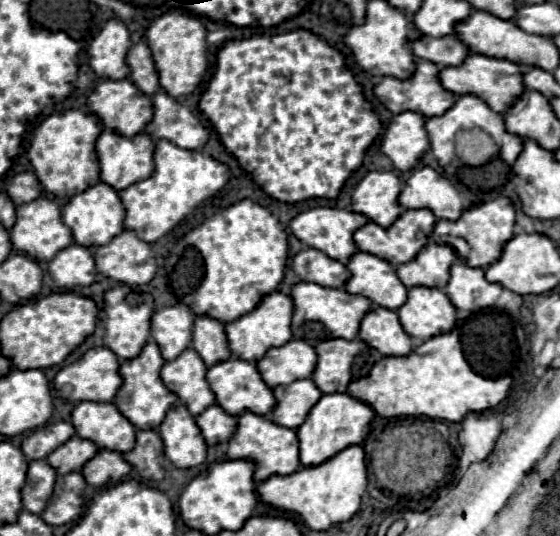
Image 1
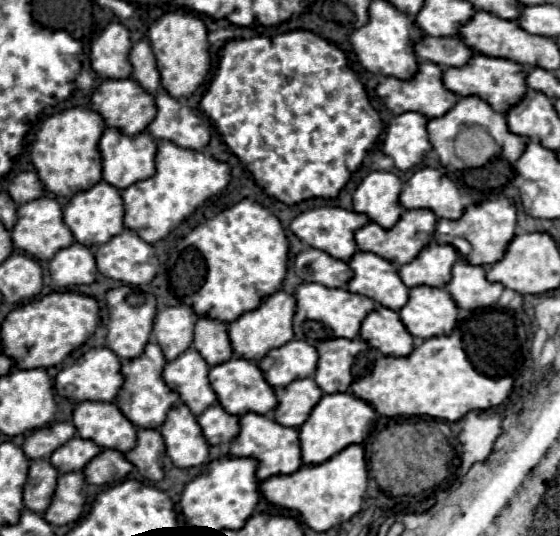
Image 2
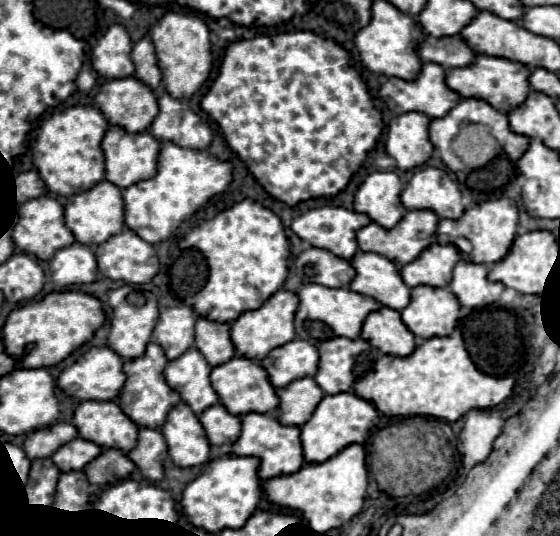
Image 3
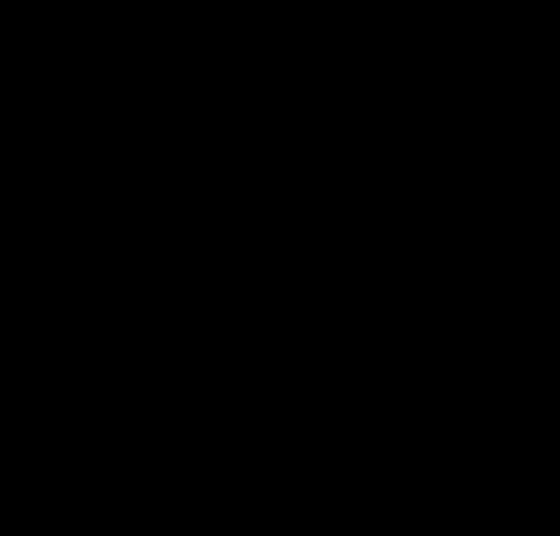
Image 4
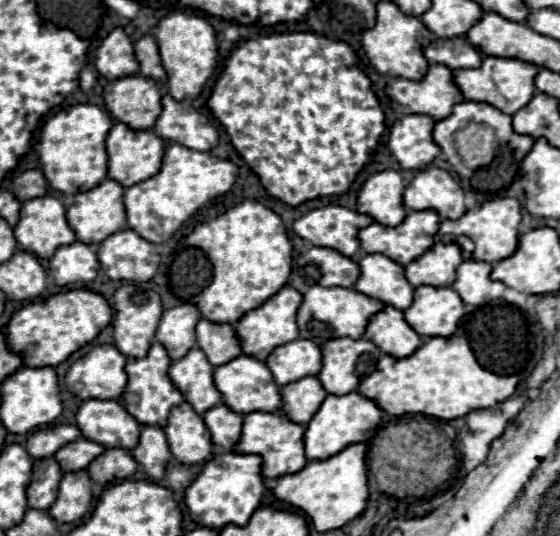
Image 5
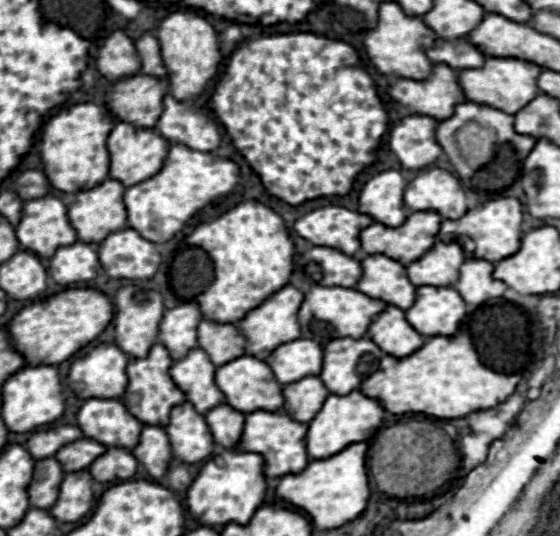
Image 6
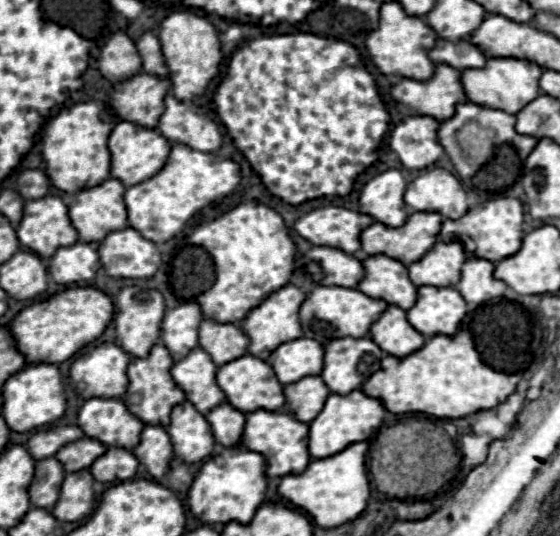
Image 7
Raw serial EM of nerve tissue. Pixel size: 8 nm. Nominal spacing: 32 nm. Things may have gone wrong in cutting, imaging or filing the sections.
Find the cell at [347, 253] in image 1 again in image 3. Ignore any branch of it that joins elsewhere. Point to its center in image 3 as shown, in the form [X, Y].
[332, 228]

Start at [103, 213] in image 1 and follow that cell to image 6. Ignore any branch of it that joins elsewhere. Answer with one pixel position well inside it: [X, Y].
[96, 213]

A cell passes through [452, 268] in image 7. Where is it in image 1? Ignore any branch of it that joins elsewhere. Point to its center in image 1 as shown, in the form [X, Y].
[431, 269]

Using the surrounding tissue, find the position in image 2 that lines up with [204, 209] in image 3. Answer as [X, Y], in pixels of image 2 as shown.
[204, 209]

